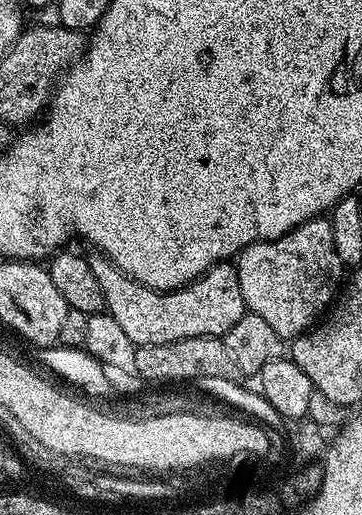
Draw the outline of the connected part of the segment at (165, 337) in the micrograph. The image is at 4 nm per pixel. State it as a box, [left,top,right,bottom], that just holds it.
[87,252,245,346]

